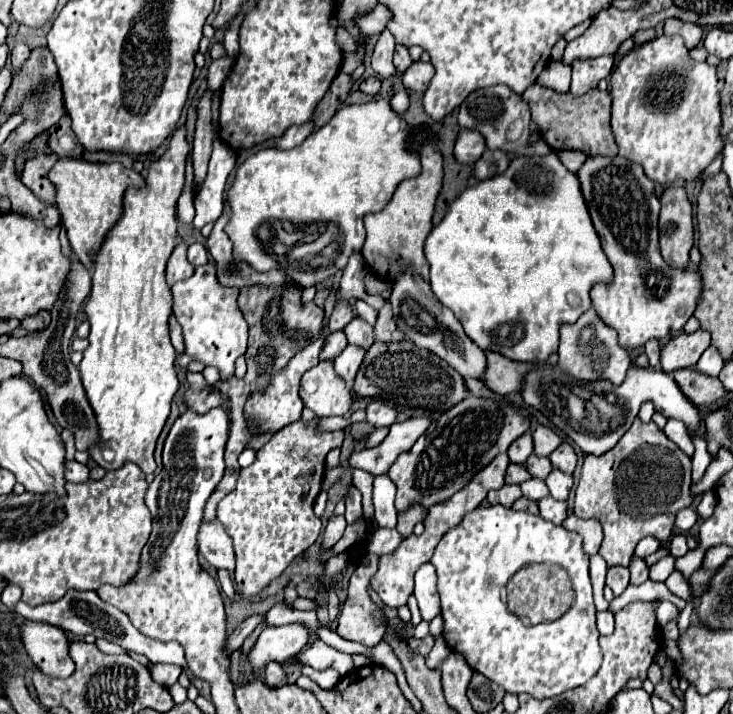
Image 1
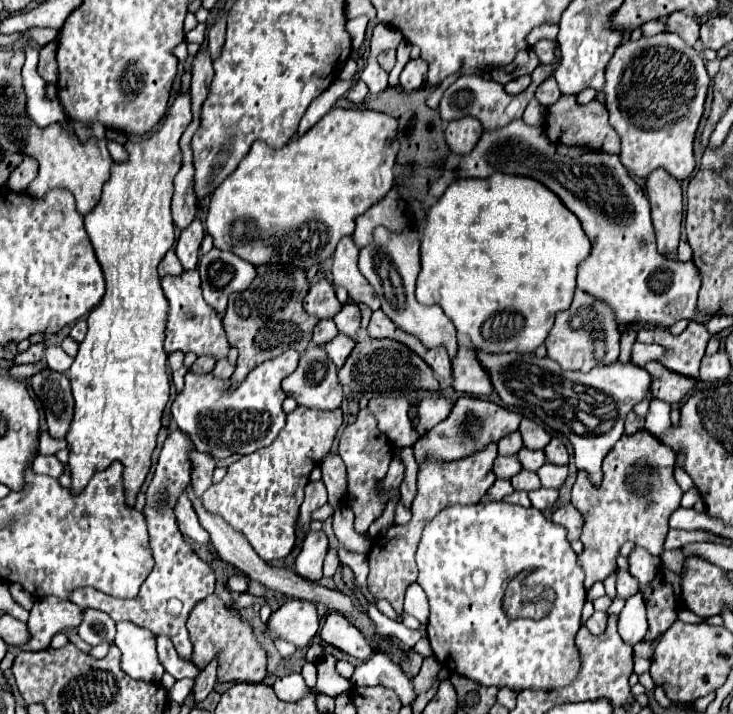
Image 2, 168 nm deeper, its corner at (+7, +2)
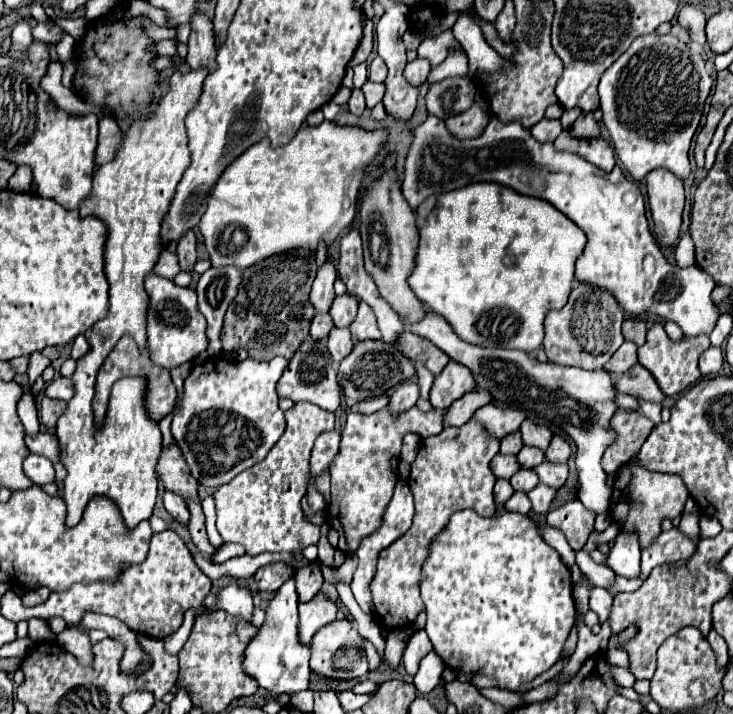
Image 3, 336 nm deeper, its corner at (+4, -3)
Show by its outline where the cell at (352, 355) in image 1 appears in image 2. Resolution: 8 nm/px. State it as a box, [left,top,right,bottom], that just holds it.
[324,334,354,368]

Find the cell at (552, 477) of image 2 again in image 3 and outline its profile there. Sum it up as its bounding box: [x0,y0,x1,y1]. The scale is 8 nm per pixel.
[535,461,569,489]

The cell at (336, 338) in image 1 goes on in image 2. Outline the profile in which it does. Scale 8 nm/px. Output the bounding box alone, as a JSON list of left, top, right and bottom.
[312,320,338,346]

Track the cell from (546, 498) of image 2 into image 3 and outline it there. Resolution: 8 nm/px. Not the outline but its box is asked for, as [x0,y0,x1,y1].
[527,483,555,515]

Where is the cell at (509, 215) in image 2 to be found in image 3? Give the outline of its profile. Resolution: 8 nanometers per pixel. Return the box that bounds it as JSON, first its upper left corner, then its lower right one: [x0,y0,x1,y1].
[409,183,587,353]

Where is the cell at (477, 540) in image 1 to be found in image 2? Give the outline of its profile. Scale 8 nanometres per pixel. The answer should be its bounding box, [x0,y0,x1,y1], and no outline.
[416,502,586,692]

